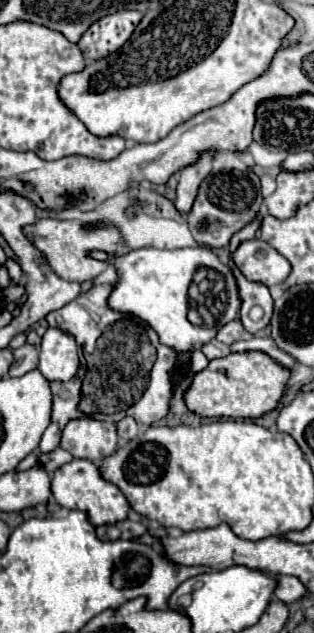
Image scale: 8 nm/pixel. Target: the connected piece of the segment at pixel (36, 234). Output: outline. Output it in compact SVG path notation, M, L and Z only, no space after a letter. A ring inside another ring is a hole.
M44 218L36 220L32 226L24 226L26 238L42 252L50 268L64 280L68 282L86 282L96 278L104 268L106 262L92 260L88 252L92 250L104 250L108 254L116 254L116 244L122 240L120 230L116 226L106 226L106 228L92 228L86 230L82 228L84 224L80 220L58 220L58 218Z

